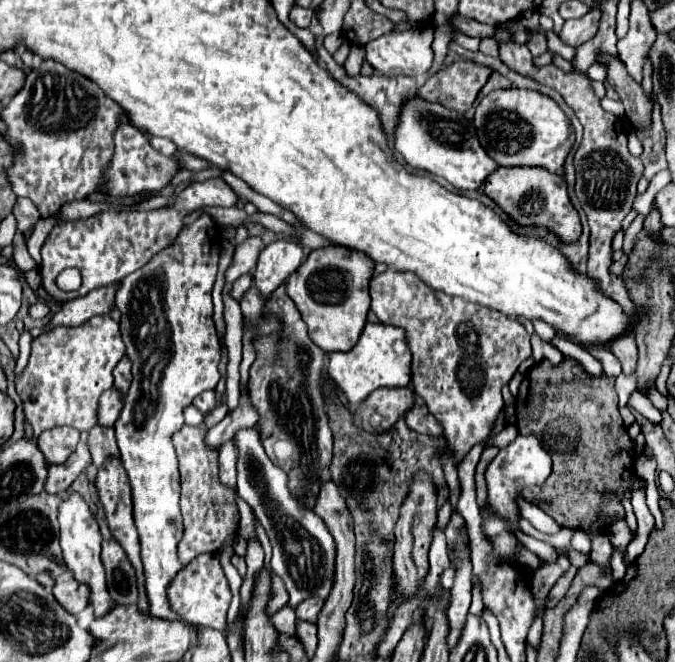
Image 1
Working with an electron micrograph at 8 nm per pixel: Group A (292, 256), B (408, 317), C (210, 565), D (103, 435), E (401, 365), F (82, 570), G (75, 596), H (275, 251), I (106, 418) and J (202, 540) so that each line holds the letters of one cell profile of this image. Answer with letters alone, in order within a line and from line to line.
A H
B
C
D
E
F
G
I
J

